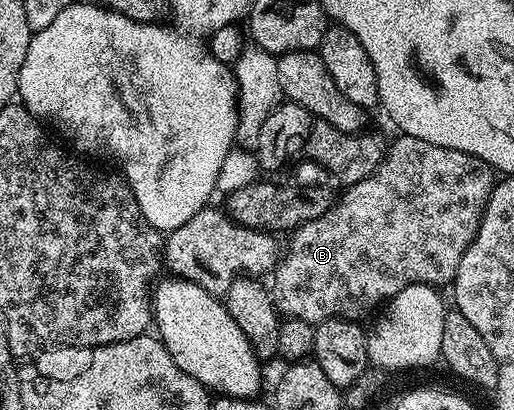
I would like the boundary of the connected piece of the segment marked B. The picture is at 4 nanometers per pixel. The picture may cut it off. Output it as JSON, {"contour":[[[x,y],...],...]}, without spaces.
{"contour":[[[403,133],[395,136],[397,139],[387,144],[384,152],[384,159],[381,163],[375,164],[372,168],[372,174],[364,179],[356,179],[353,187],[345,193],[344,196],[337,198],[331,209],[322,213],[314,221],[304,223],[291,232],[288,247],[283,252],[282,258],[274,268],[274,274],[271,276],[270,294],[275,308],[281,316],[289,315],[292,319],[301,319],[299,322],[304,325],[317,325],[326,322],[327,319],[335,319],[345,314],[344,307],[352,303],[364,303],[369,299],[376,303],[379,299],[387,300],[396,295],[406,286],[412,286],[415,283],[424,283],[431,285],[440,285],[440,282],[451,280],[456,273],[456,267],[460,264],[460,258],[464,256],[464,251],[469,243],[472,242],[472,236],[476,233],[476,228],[480,222],[480,217],[484,209],[484,204],[488,202],[488,193],[494,186],[494,172],[487,163],[476,159],[473,155],[467,155],[461,151],[448,149],[432,145],[430,141],[418,141],[418,137],[410,137]]]}

